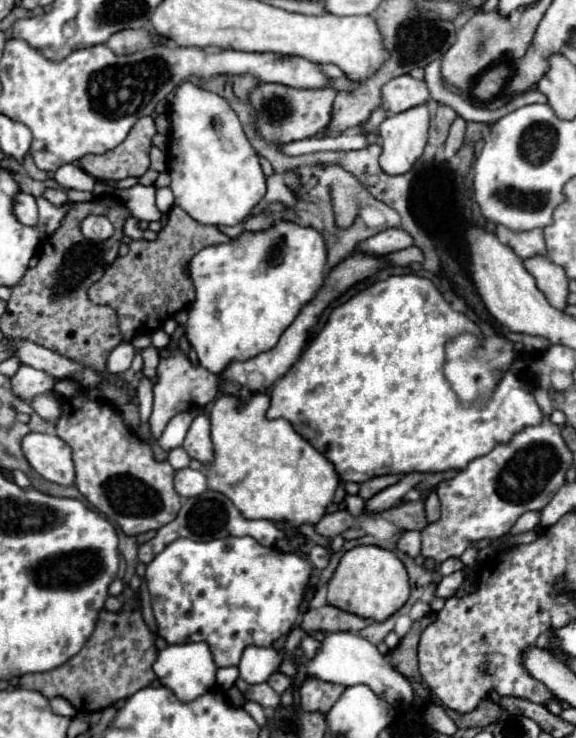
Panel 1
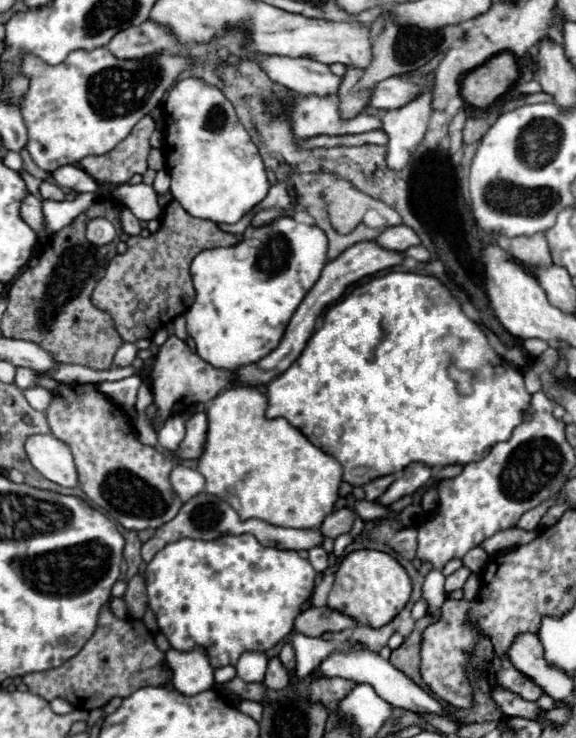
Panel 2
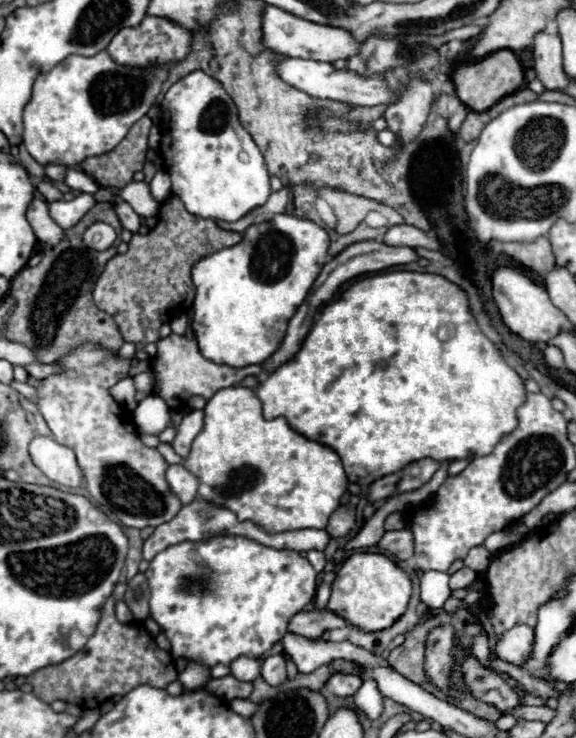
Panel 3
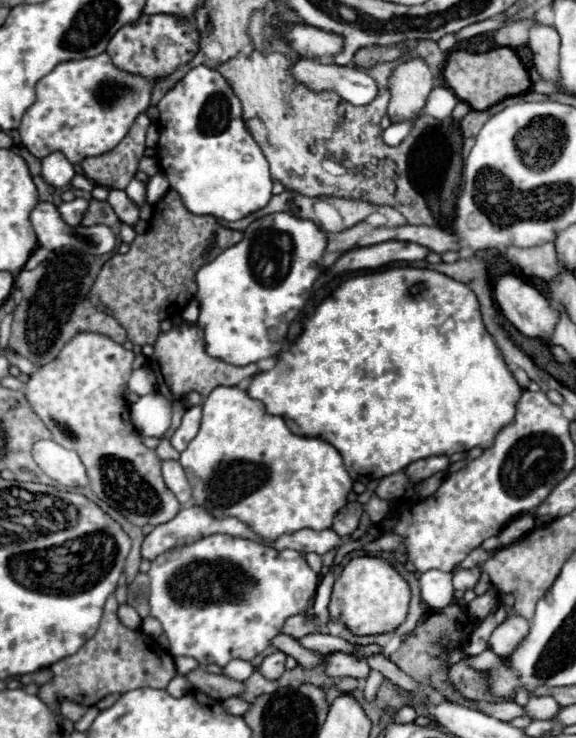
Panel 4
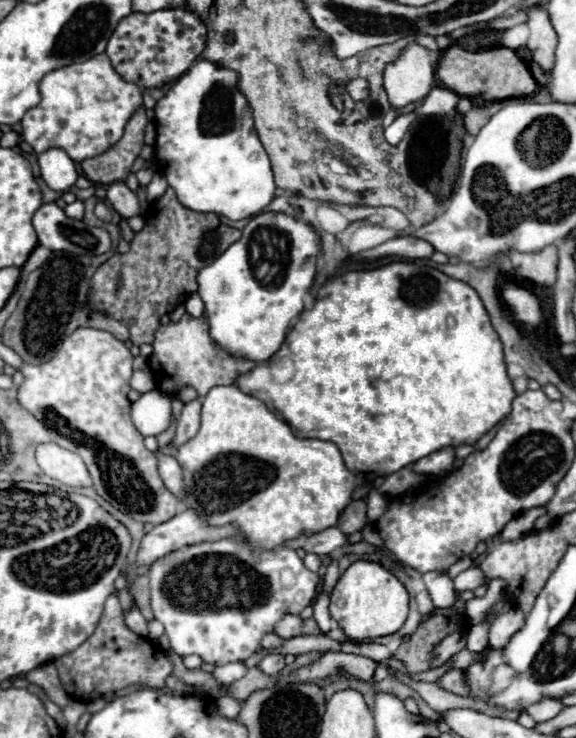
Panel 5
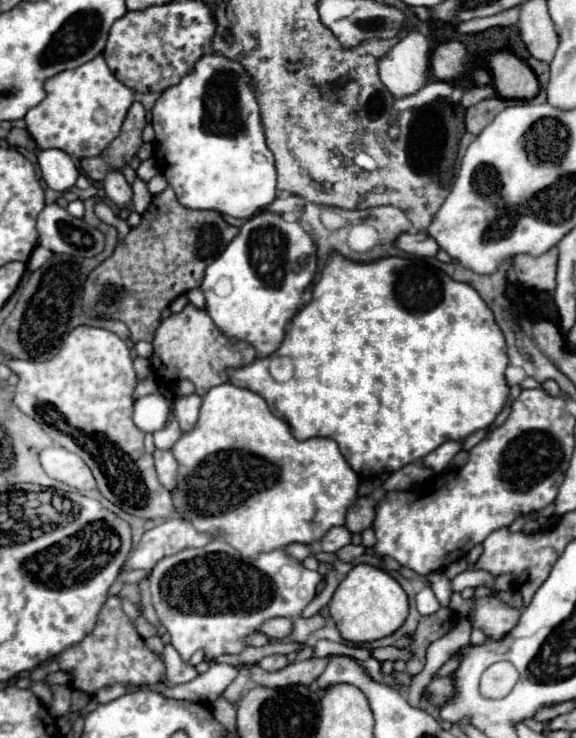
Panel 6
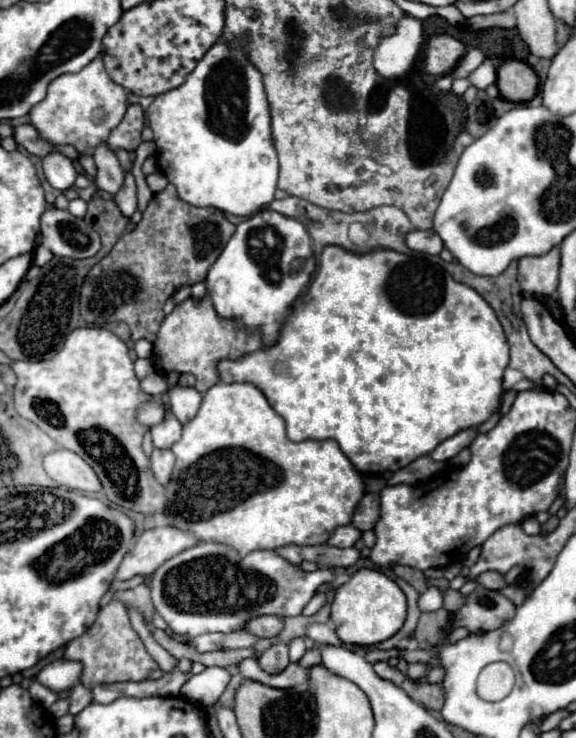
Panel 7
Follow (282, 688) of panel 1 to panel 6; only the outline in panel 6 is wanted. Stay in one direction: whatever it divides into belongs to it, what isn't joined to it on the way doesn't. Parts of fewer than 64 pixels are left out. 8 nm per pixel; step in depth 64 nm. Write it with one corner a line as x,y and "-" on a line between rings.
266,656
266,658
262,658
258,664
260,664
260,668
264,668
266,672
278,672
278,670
282,670
284,666
288,666
288,660
286,660
286,656

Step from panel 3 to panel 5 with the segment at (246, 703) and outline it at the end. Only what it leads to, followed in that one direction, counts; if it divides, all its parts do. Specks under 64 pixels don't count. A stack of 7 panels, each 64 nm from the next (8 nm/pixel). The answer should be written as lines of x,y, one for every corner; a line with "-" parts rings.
220,696
216,700
216,706
220,708
220,714
228,716
228,718
236,718
240,714
240,710
242,710
242,704
232,696

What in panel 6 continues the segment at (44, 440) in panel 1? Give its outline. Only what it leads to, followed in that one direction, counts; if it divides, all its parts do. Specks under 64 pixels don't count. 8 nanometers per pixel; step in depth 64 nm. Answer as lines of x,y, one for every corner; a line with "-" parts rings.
62,446
44,448
40,452
40,464
50,478
60,480
76,490
96,488
94,476
90,472
90,468
84,464
84,460
80,456
76,456
74,452
64,450

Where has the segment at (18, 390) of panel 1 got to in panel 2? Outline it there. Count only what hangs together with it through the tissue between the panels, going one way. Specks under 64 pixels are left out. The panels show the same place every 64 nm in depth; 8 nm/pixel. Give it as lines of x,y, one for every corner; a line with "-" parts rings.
18,368
16,370
16,380
14,384
20,388
20,390
28,390
28,388
34,388
38,386
38,374
30,368

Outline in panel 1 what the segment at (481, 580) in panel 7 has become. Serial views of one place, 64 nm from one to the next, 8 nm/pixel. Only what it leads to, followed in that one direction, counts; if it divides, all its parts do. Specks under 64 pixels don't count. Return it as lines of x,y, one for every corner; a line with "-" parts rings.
458,570
458,572
450,574
450,576
444,576
444,578
436,584
434,594
436,594
438,598
444,598
444,600
446,600
446,598
450,598
462,584
464,584
464,572

